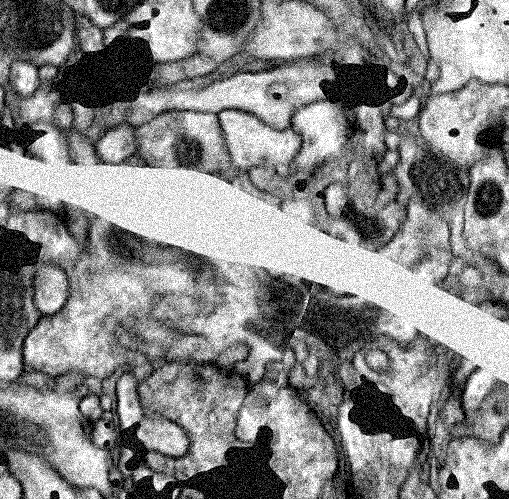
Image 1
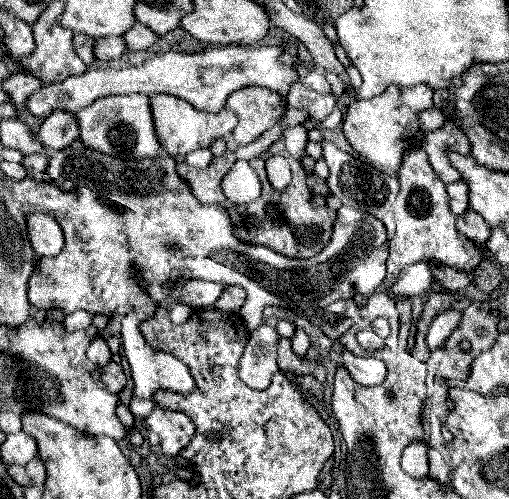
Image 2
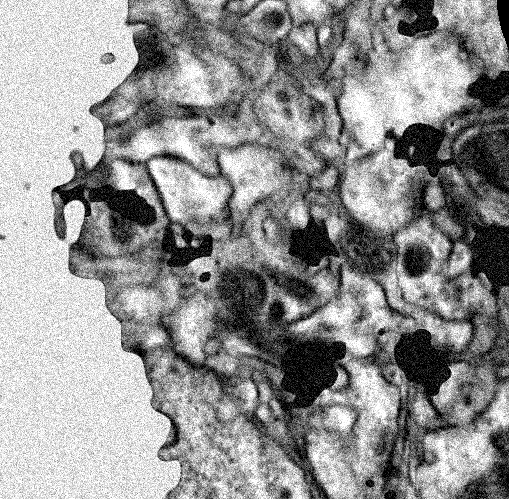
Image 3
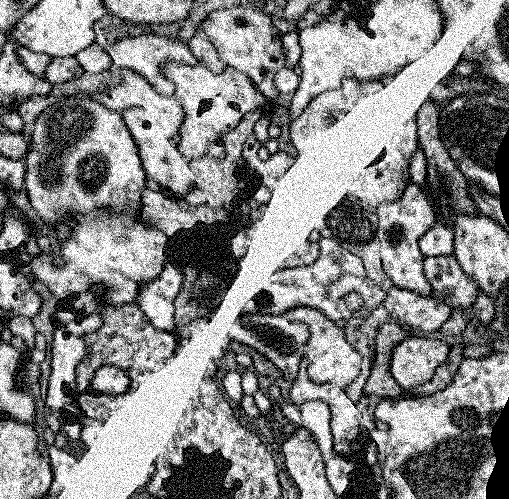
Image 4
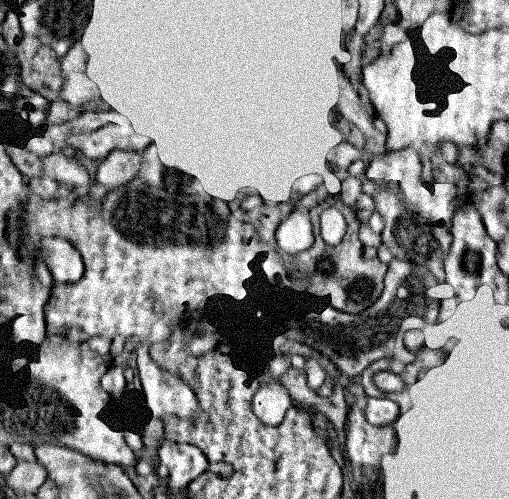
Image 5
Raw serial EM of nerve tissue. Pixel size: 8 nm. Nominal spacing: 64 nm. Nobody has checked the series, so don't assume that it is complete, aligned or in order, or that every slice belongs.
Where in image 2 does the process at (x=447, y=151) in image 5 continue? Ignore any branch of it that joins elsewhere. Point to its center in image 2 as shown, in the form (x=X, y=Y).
(x=383, y=129)

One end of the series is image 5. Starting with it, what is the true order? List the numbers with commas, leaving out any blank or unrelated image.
5, 2, 1, 3, 4

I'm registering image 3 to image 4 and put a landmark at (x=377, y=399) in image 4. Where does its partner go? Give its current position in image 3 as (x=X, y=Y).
(x=421, y=432)

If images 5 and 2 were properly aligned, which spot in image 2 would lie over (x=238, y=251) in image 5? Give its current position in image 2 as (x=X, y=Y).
(x=186, y=203)

